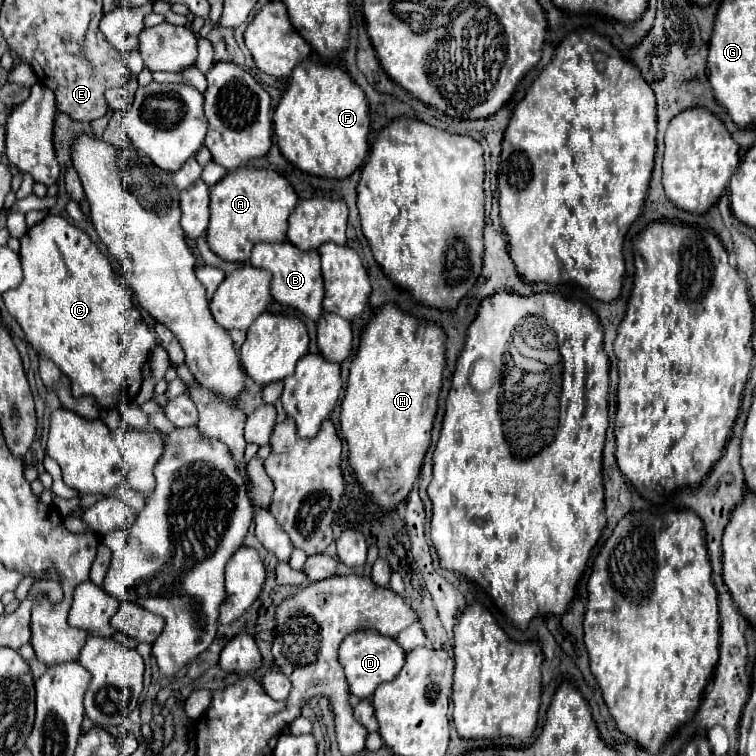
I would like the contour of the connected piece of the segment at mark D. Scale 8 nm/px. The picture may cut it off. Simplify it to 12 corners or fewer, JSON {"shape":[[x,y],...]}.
{"shape":[[350,634],[340,648],[350,694],[370,698],[406,658],[390,636]]}

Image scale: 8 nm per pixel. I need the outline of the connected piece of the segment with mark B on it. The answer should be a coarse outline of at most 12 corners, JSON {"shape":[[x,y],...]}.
{"shape":[[258,242],[248,262],[272,274],[272,298],[322,316],[318,252]]}

